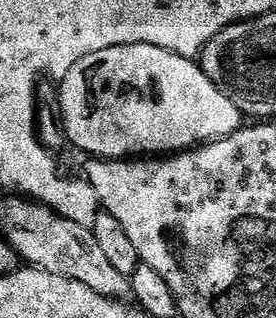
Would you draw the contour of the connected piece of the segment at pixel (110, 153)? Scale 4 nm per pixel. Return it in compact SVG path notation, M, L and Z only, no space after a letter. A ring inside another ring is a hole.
M150 44L115 46L82 56L82 60L78 60L78 64L66 72L59 83L58 93L65 135L71 145L73 142L92 158L128 160L133 156L171 156L191 150L193 146L230 136L242 126L242 115L234 100L226 97L208 79L199 64Z

